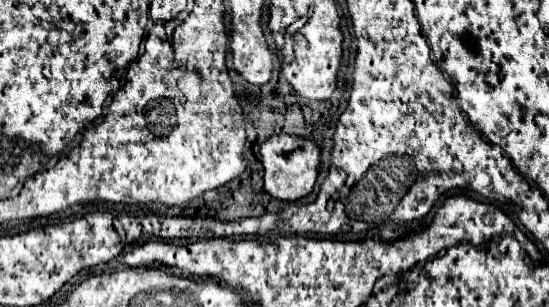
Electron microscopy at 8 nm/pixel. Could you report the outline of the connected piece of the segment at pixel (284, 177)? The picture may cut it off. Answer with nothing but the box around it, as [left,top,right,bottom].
[261,135,321,201]

